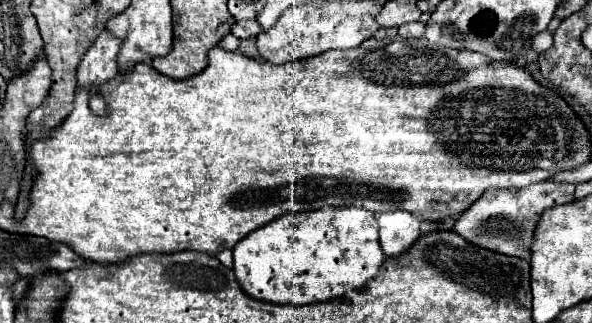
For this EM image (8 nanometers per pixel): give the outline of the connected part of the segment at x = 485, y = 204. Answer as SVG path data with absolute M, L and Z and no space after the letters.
M550 180L538 182L526 188L490 188L478 202L474 202L466 214L462 214L456 224L454 232L466 238L474 246L482 246L492 252L500 252L506 256L516 258L530 258L530 244L534 240L534 228L546 208L556 204L568 204L574 200L574 186L572 184L554 184Z

